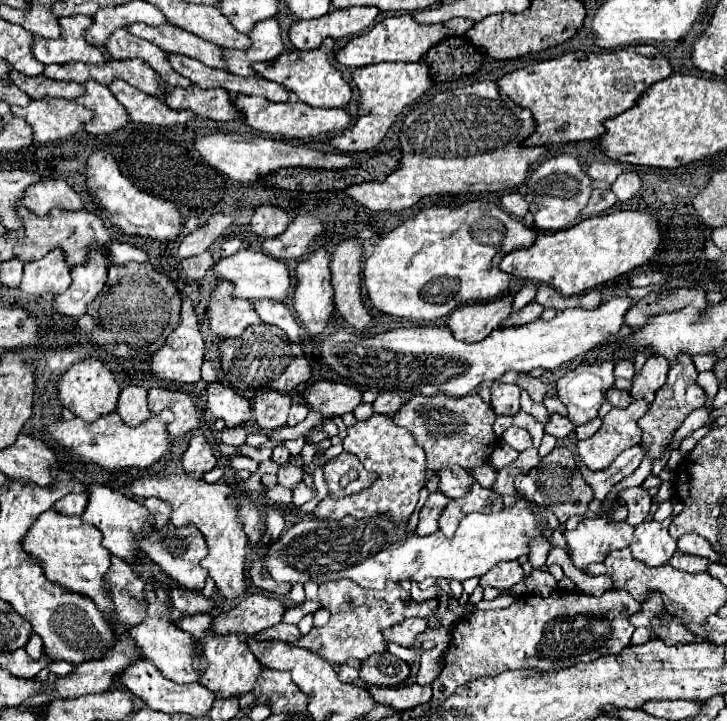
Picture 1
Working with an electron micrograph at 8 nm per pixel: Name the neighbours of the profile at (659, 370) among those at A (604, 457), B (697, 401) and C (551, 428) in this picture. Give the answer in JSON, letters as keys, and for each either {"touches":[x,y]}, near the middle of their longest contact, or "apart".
{"A":{"touches":[642,399]},"B":{"touches":[662,384]},"C":"apart"}

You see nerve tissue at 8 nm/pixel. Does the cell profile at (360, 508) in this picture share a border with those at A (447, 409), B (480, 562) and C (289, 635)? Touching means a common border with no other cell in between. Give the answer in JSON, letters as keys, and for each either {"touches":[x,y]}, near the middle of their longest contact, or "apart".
{"A":{"touches":[412,437]},"B":{"touches":[363,519]},"C":"apart"}

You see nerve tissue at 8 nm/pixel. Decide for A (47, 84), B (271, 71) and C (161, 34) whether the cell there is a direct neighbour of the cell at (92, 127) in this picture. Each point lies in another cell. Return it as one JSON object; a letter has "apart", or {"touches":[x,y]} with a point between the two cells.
{"A":{"touches":[81,95]},"B":"apart","C":"apart"}

